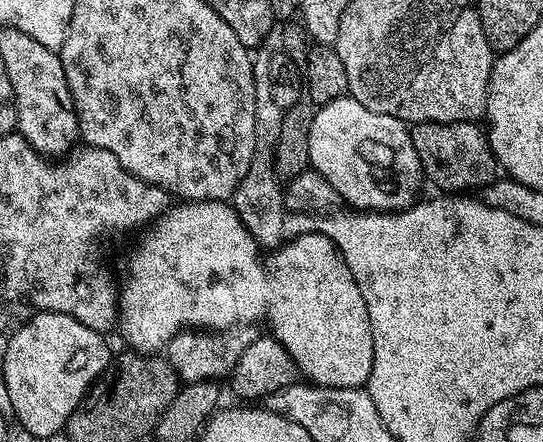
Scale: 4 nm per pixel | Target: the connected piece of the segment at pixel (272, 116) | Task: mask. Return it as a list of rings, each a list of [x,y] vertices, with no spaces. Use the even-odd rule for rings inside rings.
[[[256,55],[252,72],[254,73],[254,133],[256,134],[256,155],[252,159],[252,168],[242,177],[242,181],[232,194],[231,204],[235,207],[238,217],[246,225],[246,229],[256,238],[257,244],[264,249],[272,249],[285,238],[284,193],[281,180],[273,170],[276,158],[276,142],[278,133],[282,133],[282,117],[285,108],[277,105],[270,90],[270,65],[268,55]]]

